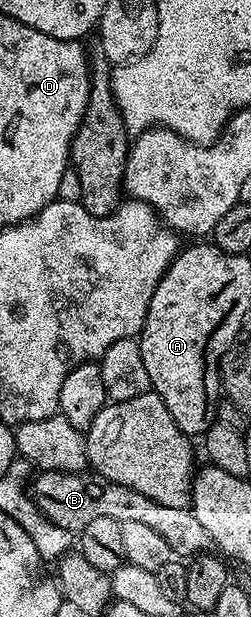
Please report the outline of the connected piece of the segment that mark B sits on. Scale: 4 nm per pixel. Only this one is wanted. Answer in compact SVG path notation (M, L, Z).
M39 471L36 476L29 483L29 494L35 508L46 519L53 521L53 525L66 531L78 533L97 517L113 517L113 521L118 523L133 521L152 528L169 544L172 556L183 561L204 554L212 546L209 533L205 533L205 528L201 526L201 521L197 521L190 506L157 505L157 501L149 501L149 497L137 493L137 489L117 485L94 473Z

